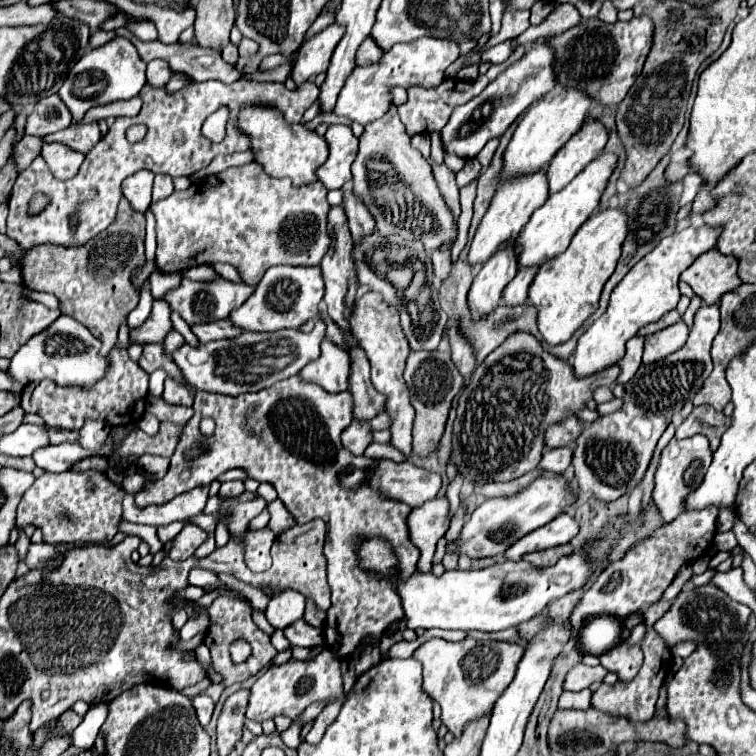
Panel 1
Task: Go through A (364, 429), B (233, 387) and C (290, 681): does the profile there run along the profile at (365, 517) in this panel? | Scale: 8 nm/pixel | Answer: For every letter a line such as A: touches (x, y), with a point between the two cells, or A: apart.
A: touches (344, 445)
B: touches (245, 392)
C: touches (332, 653)

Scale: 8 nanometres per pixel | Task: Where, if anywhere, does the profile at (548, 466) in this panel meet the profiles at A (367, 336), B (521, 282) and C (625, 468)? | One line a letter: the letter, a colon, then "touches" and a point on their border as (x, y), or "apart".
A: apart
B: apart
C: touches (571, 457)

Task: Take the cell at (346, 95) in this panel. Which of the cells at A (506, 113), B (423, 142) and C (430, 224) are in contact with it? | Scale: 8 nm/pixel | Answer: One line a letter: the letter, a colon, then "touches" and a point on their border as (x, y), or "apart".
A: apart
B: apart
C: touches (381, 116)

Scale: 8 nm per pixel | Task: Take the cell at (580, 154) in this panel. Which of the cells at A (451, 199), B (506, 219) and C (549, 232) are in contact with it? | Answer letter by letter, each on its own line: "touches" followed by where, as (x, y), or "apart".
A: apart
B: touches (547, 180)
C: touches (577, 174)

